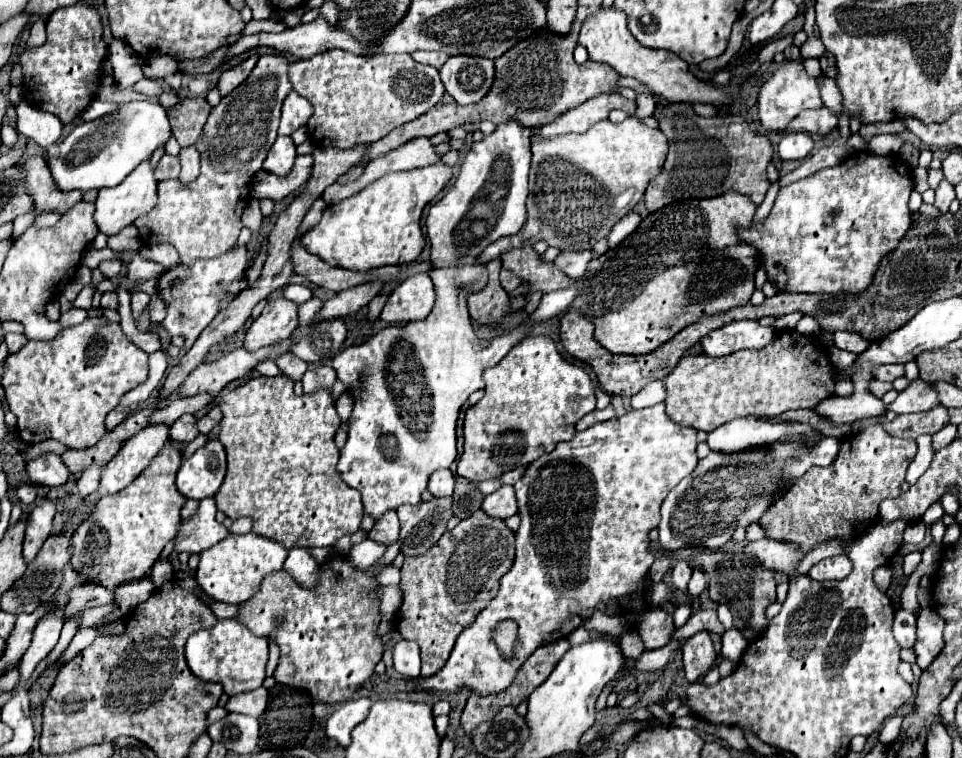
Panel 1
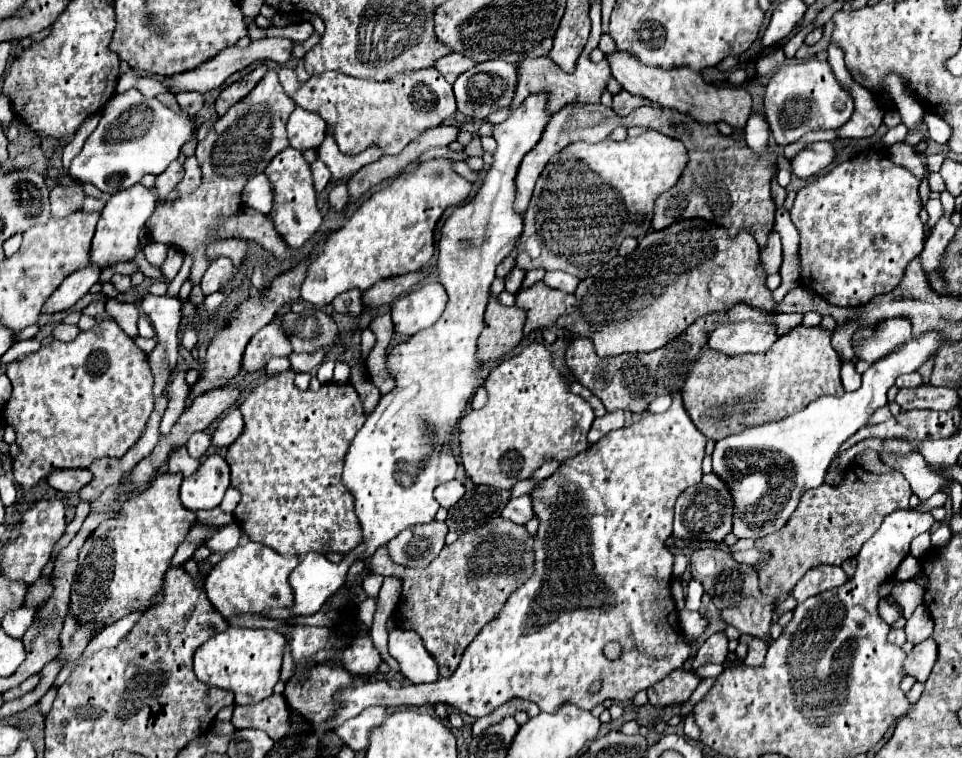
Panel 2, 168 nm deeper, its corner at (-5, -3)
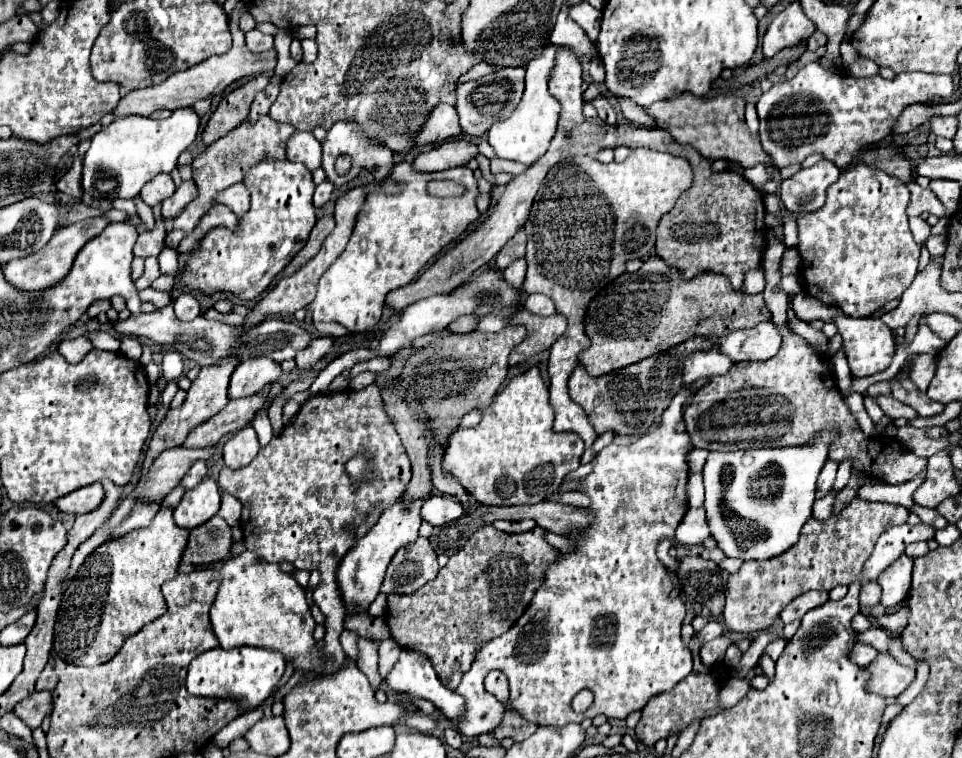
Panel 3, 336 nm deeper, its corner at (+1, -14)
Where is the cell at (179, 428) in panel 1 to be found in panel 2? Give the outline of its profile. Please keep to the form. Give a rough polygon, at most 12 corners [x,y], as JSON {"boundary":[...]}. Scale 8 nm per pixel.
{"boundary":[[194,433],[186,443],[196,459],[210,447],[208,433]]}

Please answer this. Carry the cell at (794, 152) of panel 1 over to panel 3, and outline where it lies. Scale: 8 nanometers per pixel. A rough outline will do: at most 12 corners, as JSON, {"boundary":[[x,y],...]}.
{"boundary":[[820,160],[780,186],[782,206],[792,214],[816,212],[840,176]]}

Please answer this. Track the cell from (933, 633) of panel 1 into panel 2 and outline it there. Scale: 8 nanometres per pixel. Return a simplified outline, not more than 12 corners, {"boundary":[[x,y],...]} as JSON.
{"boundary":[[930,639],[914,645],[904,673],[926,681],[938,657]]}

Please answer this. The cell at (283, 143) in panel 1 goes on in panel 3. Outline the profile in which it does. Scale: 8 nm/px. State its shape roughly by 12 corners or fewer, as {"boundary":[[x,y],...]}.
{"boundary":[[302,164],[246,172],[250,208],[200,240],[182,290],[254,300],[308,242]]}

